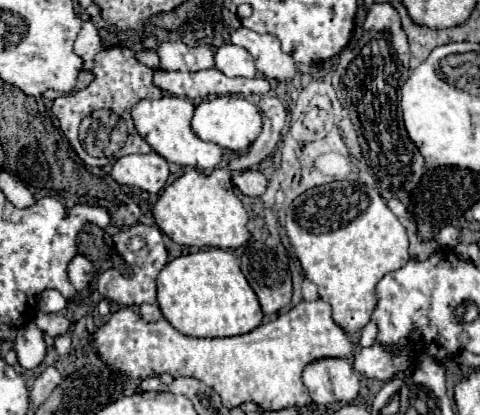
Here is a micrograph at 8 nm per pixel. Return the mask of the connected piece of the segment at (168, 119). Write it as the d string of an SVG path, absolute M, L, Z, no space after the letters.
M164 94L158 100L140 100L132 108L132 120L134 120L136 132L150 144L150 148L156 154L180 166L198 166L202 170L212 170L222 160L222 148L218 144L200 140L192 132L190 128L192 114L194 114L194 104L188 98L178 98L170 94Z

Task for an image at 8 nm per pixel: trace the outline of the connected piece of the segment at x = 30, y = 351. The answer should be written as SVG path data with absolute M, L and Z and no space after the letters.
M28 322L18 328L18 336L14 340L14 350L18 354L18 362L24 368L36 368L46 356L46 344L40 328L34 322Z

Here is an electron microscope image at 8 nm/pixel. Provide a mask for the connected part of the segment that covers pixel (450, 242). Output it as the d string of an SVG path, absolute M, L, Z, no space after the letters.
M444 226L438 234L436 234L436 242L444 248L454 248L458 244L458 230L454 226Z

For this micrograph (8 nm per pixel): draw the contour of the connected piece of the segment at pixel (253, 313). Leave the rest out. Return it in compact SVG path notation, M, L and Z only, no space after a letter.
M206 248L168 262L156 278L158 306L182 334L194 338L226 338L252 332L264 314L236 258L222 248Z

